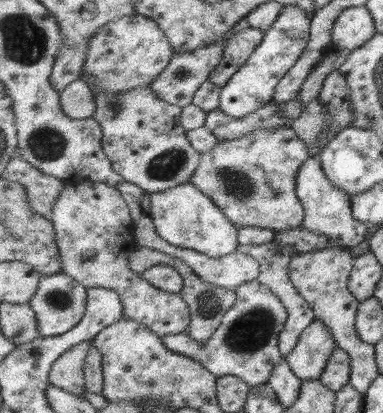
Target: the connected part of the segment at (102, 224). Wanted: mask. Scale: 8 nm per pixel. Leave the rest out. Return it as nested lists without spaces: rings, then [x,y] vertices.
[[[86,180],[66,186],[53,208],[51,220],[63,261],[62,273],[87,288],[114,288],[120,294],[124,314],[143,323],[160,337],[188,332],[191,308],[187,300],[176,292],[154,287],[130,267],[129,254],[138,251],[140,246],[133,234],[135,223],[131,209],[117,187]]]

